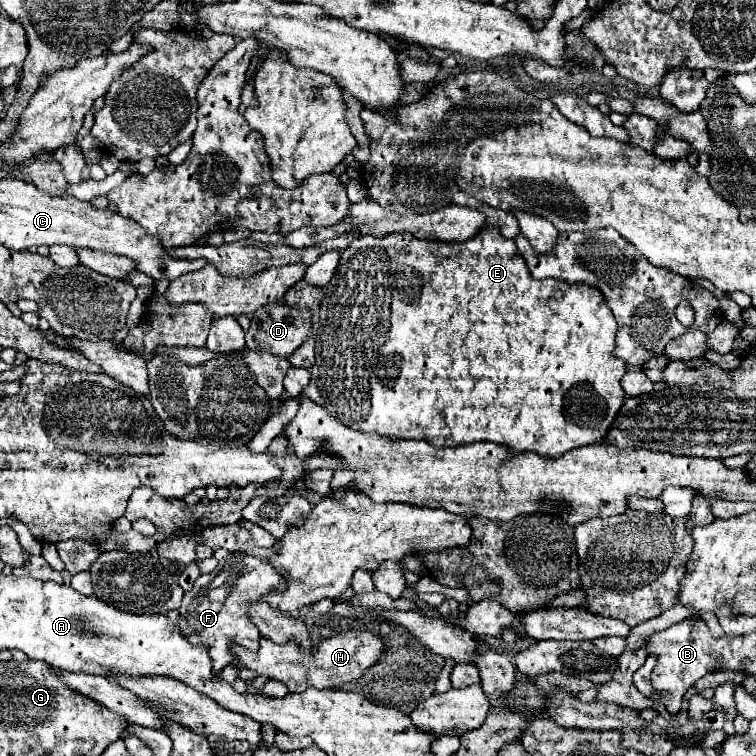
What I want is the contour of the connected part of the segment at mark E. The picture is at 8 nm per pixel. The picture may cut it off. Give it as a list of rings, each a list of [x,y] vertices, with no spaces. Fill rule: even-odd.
[[[484,226],[474,238],[468,238],[466,242],[441,242],[436,240],[420,240],[412,236],[409,232],[393,233],[378,239],[374,236],[358,236],[352,240],[352,244],[342,252],[340,256],[340,262],[338,262],[338,268],[332,276],[332,280],[328,282],[326,286],[326,296],[322,300],[322,308],[320,308],[320,316],[318,316],[318,326],[314,330],[314,338],[316,338],[316,364],[312,366],[310,374],[310,384],[308,388],[302,392],[302,398],[310,398],[312,402],[320,404],[322,408],[326,408],[332,418],[340,420],[344,426],[352,428],[352,430],[360,430],[360,432],[374,432],[374,434],[384,434],[384,436],[394,436],[394,438],[414,438],[414,440],[426,440],[430,442],[432,446],[436,448],[442,448],[442,446],[458,446],[458,444],[468,444],[468,442],[478,442],[478,440],[490,440],[490,442],[498,442],[498,444],[506,444],[510,446],[514,452],[522,452],[522,450],[530,450],[530,452],[536,452],[540,456],[550,456],[550,458],[556,458],[556,456],[562,456],[564,452],[572,450],[572,448],[580,448],[580,446],[588,446],[588,444],[596,444],[602,440],[602,436],[606,434],[606,430],[610,428],[616,412],[620,410],[620,406],[624,404],[624,390],[620,386],[620,378],[626,374],[626,362],[622,358],[616,358],[614,356],[614,338],[616,338],[616,320],[614,320],[614,314],[612,310],[608,310],[608,304],[604,302],[604,296],[600,296],[600,290],[596,290],[594,286],[588,286],[588,284],[568,284],[564,280],[534,280],[528,272],[528,266],[524,262],[524,258],[520,256],[520,252],[516,250],[516,244],[514,240],[508,240],[508,238],[502,238],[500,230],[498,228],[488,228]],[[482,234],[494,234],[494,238],[482,238]],[[388,288],[392,290],[392,304],[390,304],[390,318],[388,318]]]

